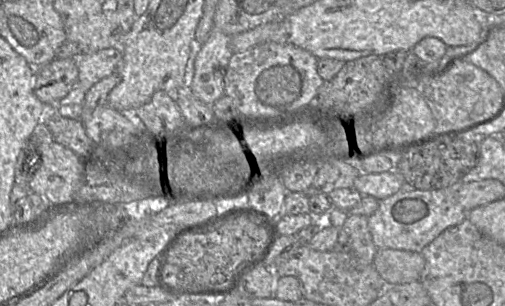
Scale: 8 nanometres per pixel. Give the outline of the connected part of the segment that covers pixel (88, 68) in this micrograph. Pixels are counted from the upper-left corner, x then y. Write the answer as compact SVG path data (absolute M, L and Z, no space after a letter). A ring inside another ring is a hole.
M120 46L99 50L95 53L82 54L78 58L78 83L90 89L100 80L112 75L122 59Z

